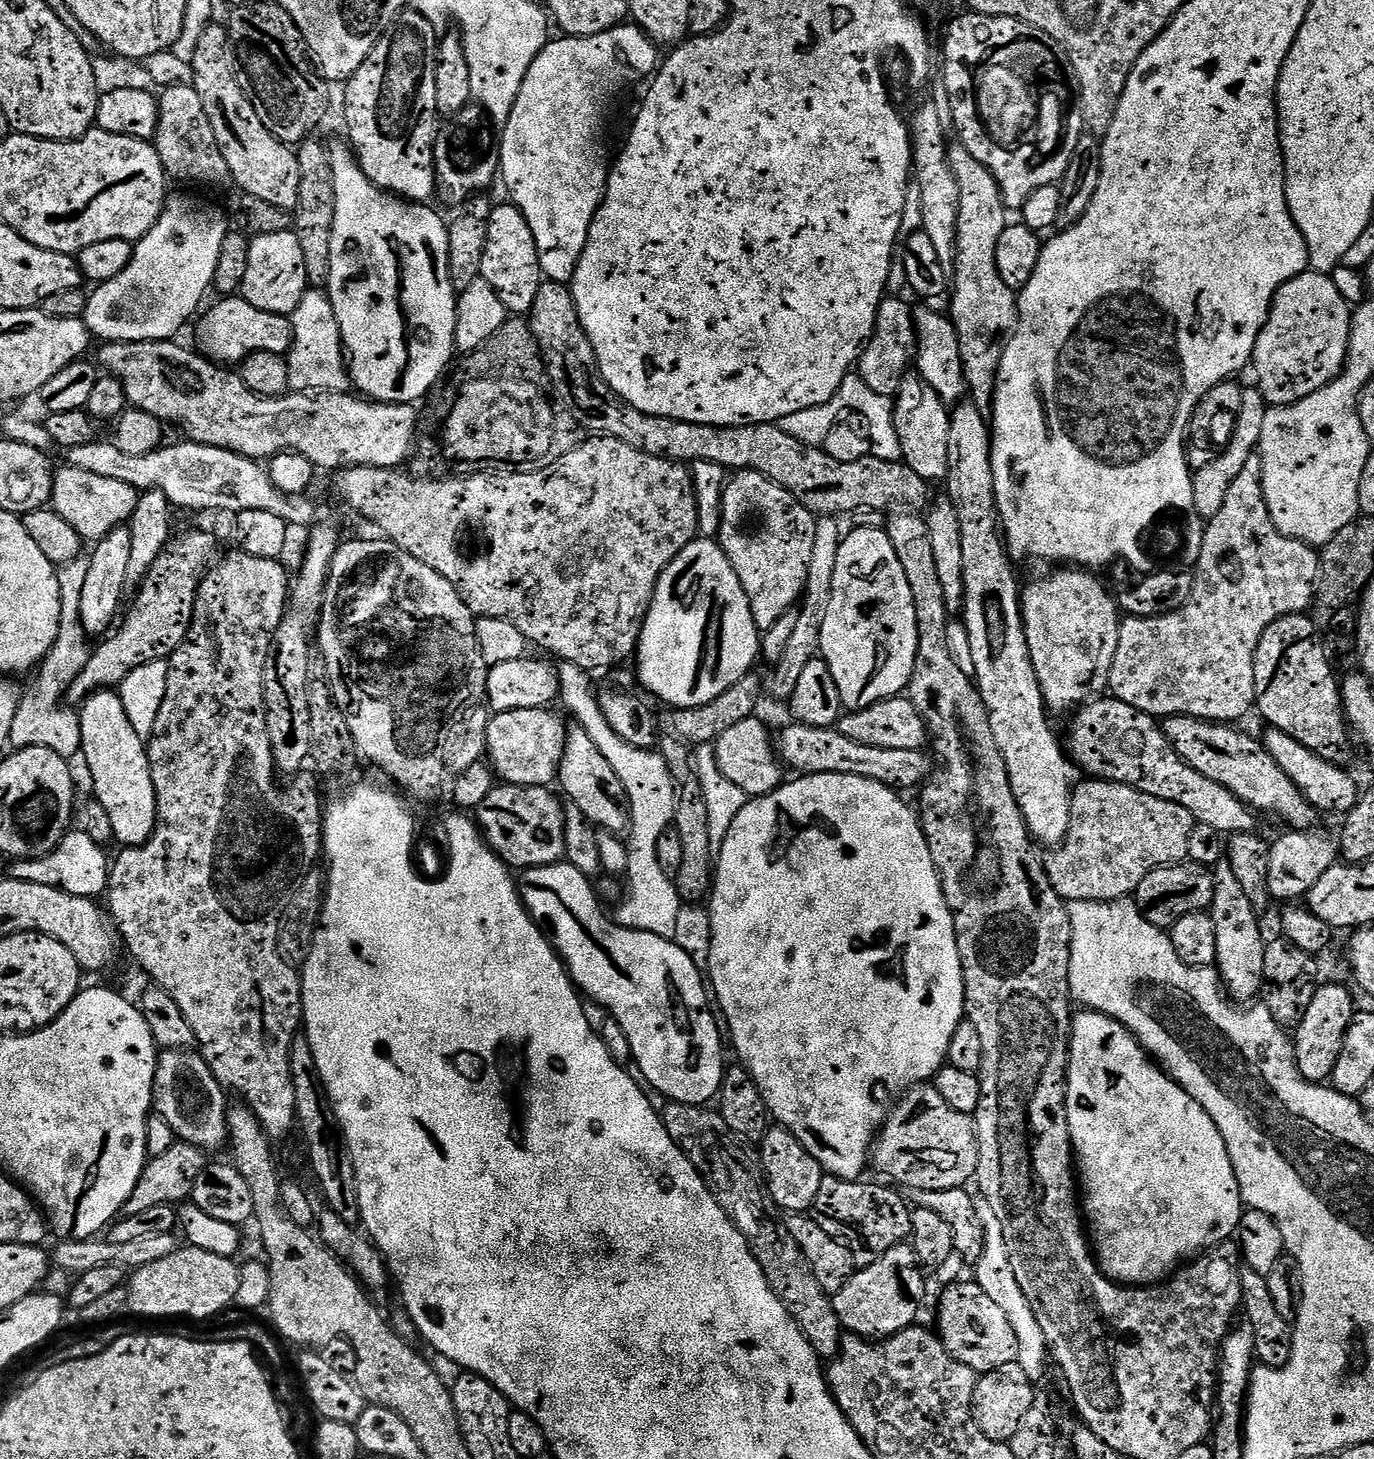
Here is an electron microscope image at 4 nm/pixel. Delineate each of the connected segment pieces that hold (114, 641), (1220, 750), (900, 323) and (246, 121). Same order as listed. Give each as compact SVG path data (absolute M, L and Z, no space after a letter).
M196 528L193 532L182 533L181 536L173 535L162 550L162 554L154 558L154 566L150 566L150 570L140 581L138 585L140 593L137 594L132 609L128 613L127 611L123 613L125 616L124 621L123 616L119 621L120 629L118 624L111 635L101 639L93 647L88 664L68 687L67 703L83 705L95 692L119 689L120 684L132 670L137 670L146 663L167 661L168 657L174 654L174 650L182 646L188 631L192 629L196 591L200 588L200 581L217 559L216 540L210 533Z
M1169 716L1162 727L1168 740L1176 748L1176 752L1198 774L1206 774L1206 778L1218 782L1218 786L1226 786L1230 794L1238 797L1243 804L1257 813L1276 812L1282 823L1288 824L1292 830L1308 830L1318 819L1318 813L1308 799L1286 778L1282 766L1274 762L1274 758L1259 739L1256 740L1248 732L1239 732L1239 727L1229 726L1224 722L1199 720L1193 716Z
M888 294L880 301L874 322L872 336L864 345L858 361L858 374L874 394L895 397L902 378L913 367L916 358L916 327L914 326L913 305L900 300L899 295Z
M213 22L198 38L198 46L194 49L194 58L190 65L192 77L190 83L198 90L202 98L202 106L206 106L206 118L210 118L210 127L214 129L214 138L218 138L218 150L222 158L226 158L228 175L231 183L246 194L254 194L254 198L263 198L270 206L278 206L282 211L291 213L298 202L298 158L289 145L283 144L266 126L262 126L262 118L258 118L258 110L246 98L242 86L236 81L236 54L232 50L232 40L228 36L227 27L223 23Z

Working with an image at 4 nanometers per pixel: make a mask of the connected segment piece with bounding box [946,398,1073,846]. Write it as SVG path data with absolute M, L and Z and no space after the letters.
M971 398L961 400L950 412L946 487L962 529L962 623L970 638L974 683L988 711L994 742L998 742L998 750L1002 750L1012 793L1033 841L1055 846L1063 842L1070 826L1073 789L1073 785L1068 784L1070 760L1061 741L1059 744L1052 733L1052 724L1048 721L1050 712L1038 686L1038 674L1034 674L1034 662L1026 642L1022 584L1016 581L1012 570L1014 564L1004 543L1000 515L996 512L990 420Z

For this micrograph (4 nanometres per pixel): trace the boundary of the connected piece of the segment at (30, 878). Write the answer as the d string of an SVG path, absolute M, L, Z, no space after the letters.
M69 834L62 838L60 845L48 856L40 860L17 860L11 866L11 879L25 880L26 882L38 882L38 886L54 886L66 894L75 896L87 896L89 898L100 898L108 891L108 870L110 867L110 856L107 856L105 845L94 842L92 838L83 834Z

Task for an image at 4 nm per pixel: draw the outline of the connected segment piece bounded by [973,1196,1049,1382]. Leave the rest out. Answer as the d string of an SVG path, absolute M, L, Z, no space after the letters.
M975 1197L973 1201L984 1234L982 1254L974 1266L975 1283L1005 1311L1006 1318L1009 1319L1015 1334L1016 1363L1022 1366L1022 1370L1025 1371L1028 1378L1038 1382L1044 1374L1044 1364L1047 1365L1048 1362L1049 1351L1045 1342L1045 1334L1042 1331L1042 1326L1038 1323L1038 1318L1034 1315L1034 1310L1030 1307L1030 1302L1026 1299L1026 1294L1023 1293L1018 1283L1018 1278L1015 1277L1013 1268L1011 1268L1010 1254L1006 1250L1005 1235L1002 1231L1002 1222L999 1221L994 1208L990 1206L990 1202L986 1202L984 1197Z

